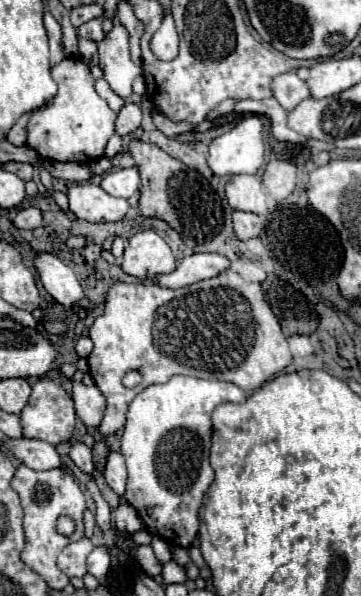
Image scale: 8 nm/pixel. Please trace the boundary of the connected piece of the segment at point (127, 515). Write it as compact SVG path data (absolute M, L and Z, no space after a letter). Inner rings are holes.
M119 496L119 506L113 510L113 524L119 530L127 530L127 532L137 532L143 528L137 510L133 510L133 506L129 506L129 502L123 496Z

